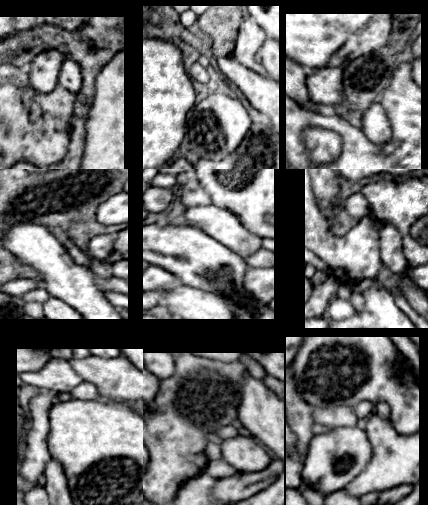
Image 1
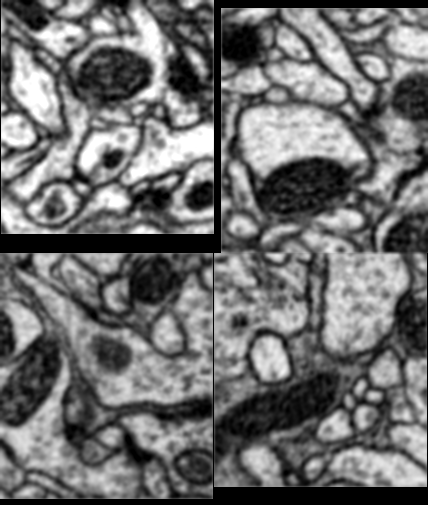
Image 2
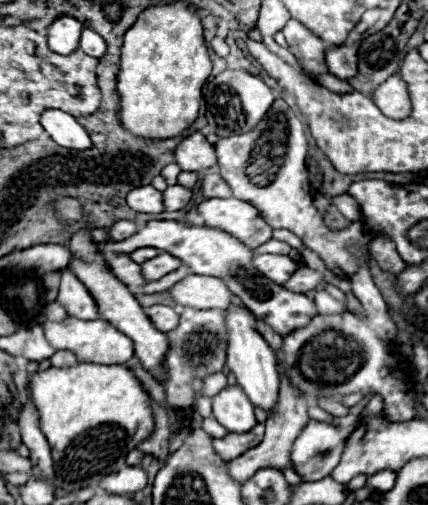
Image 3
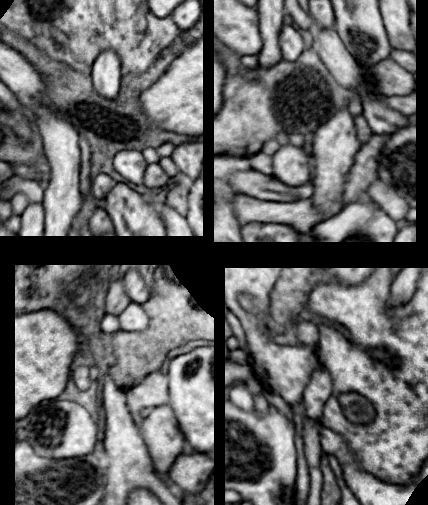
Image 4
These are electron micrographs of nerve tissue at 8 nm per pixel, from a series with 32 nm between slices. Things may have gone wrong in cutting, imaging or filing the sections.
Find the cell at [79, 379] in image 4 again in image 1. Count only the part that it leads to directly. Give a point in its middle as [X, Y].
[202, 75]

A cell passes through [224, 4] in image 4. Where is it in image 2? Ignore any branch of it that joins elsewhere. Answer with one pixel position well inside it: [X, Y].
[310, 82]

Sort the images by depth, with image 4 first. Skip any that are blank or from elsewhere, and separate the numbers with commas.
4, 1, 2, 3

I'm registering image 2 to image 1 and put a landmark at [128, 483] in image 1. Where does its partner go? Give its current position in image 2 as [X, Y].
[325, 187]

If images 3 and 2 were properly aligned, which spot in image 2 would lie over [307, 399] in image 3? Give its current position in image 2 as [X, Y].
[90, 113]

